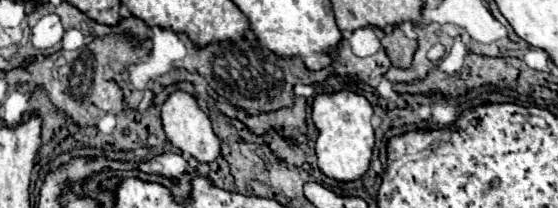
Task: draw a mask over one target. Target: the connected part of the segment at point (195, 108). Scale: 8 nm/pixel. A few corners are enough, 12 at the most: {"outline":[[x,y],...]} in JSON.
{"outline":[[174,90],[162,106],[172,146],[200,162],[220,140],[192,94]]}

